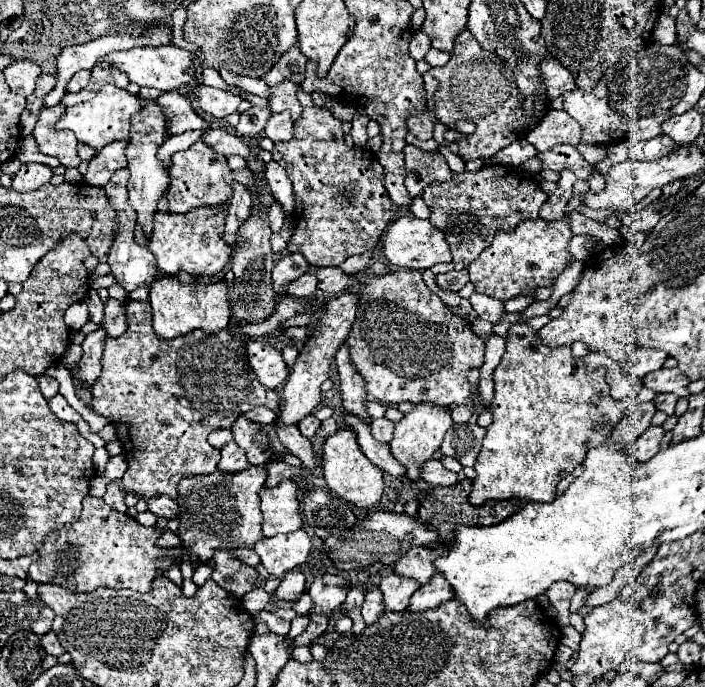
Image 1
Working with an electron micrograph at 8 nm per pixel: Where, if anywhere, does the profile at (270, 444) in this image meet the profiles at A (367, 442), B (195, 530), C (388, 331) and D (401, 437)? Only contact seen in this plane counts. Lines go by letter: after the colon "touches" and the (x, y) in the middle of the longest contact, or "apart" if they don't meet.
A: apart
B: touches (257, 464)
C: apart
D: apart

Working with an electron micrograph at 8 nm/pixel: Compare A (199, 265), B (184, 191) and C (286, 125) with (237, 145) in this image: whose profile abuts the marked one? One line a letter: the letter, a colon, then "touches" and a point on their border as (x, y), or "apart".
A: apart
B: touches (214, 149)
C: apart

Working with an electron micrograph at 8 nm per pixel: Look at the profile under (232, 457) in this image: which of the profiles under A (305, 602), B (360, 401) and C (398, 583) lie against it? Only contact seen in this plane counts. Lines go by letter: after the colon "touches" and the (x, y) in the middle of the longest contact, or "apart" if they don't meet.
A: apart
B: apart
C: apart

